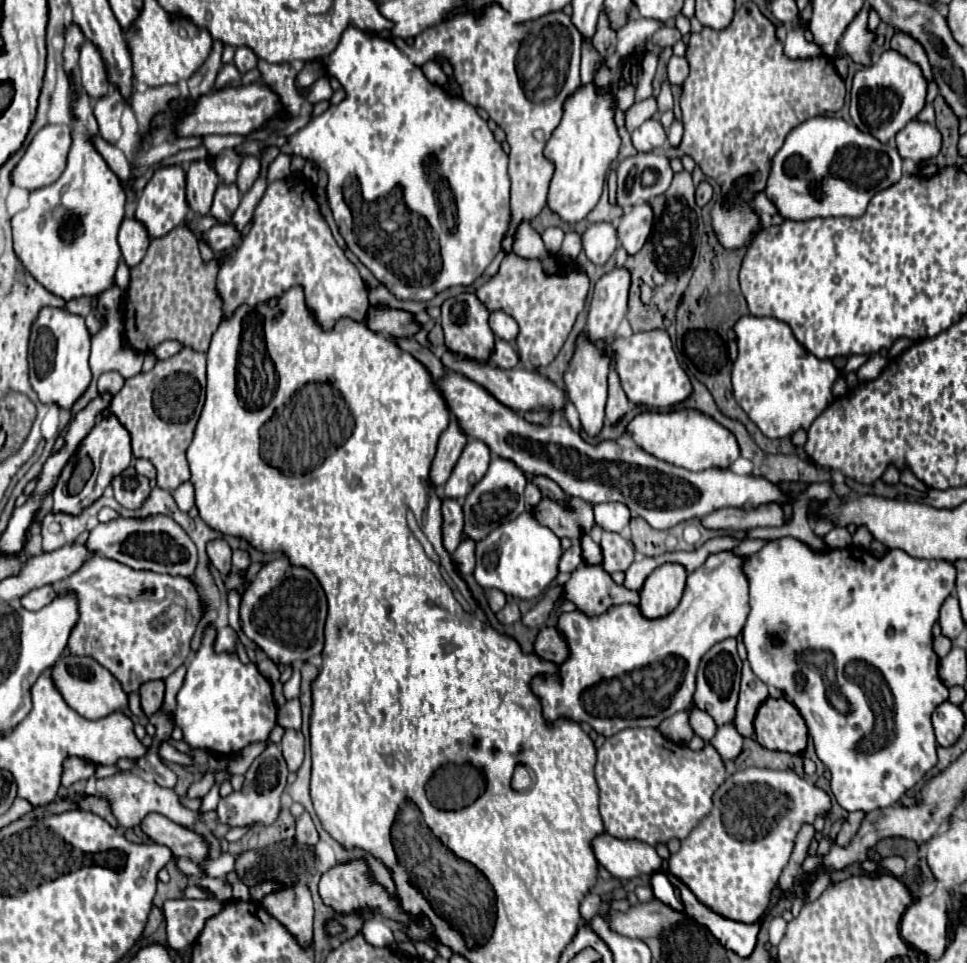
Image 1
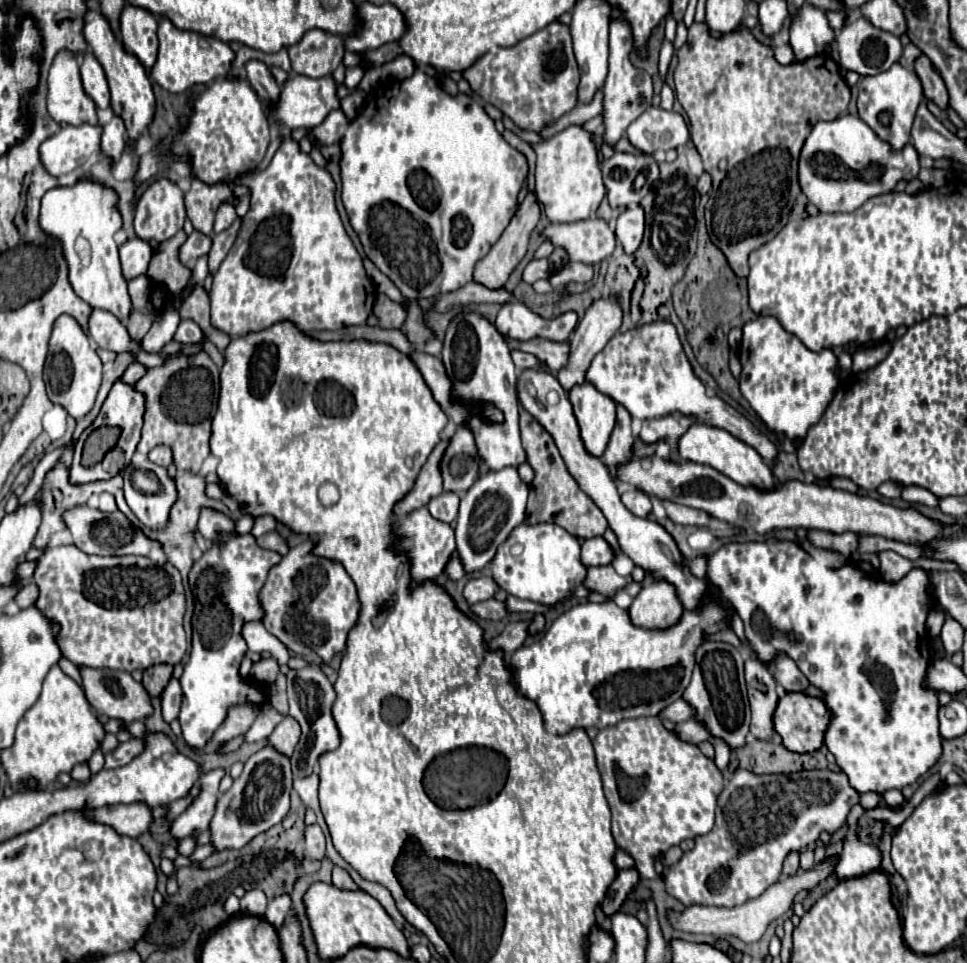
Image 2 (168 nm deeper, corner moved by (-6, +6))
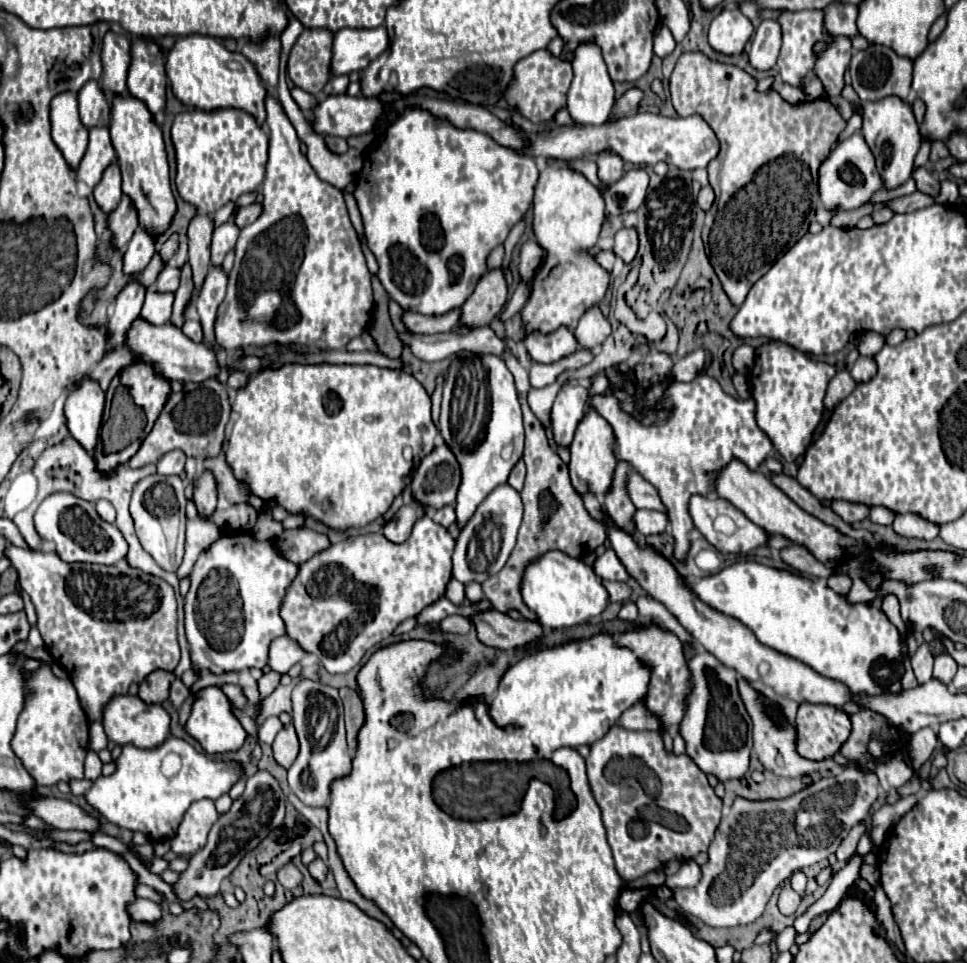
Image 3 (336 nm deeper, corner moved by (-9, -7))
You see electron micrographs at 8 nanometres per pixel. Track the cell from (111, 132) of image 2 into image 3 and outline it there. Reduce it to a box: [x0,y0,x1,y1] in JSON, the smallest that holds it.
[93,162,123,214]

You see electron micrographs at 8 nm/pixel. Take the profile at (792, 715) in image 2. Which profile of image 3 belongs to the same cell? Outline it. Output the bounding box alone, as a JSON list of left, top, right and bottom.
[797,702,851,760]

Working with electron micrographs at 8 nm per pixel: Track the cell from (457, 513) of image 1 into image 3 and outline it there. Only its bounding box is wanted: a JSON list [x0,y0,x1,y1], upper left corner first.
[433,506,455,528]

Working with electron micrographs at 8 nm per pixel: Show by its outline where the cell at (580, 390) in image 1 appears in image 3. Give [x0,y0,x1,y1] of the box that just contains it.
[569,412,613,496]

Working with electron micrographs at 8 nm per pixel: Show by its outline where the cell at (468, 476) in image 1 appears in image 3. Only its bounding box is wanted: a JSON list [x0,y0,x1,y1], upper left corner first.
[407,440,459,510]

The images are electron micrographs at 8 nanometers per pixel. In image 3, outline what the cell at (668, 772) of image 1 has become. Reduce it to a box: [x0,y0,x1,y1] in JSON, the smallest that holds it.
[585,726,721,882]

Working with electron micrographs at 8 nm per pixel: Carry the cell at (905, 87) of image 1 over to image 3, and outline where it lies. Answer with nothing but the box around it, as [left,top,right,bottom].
[863,96,921,190]

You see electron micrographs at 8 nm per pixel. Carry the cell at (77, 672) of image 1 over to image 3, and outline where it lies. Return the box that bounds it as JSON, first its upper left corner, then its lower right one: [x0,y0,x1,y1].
[103,696,171,748]

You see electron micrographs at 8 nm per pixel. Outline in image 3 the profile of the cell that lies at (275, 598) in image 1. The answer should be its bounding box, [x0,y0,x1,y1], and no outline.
[281,514,455,674]

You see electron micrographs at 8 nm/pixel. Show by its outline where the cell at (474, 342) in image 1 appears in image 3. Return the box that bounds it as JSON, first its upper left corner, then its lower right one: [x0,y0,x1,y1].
[439,354,523,528]

